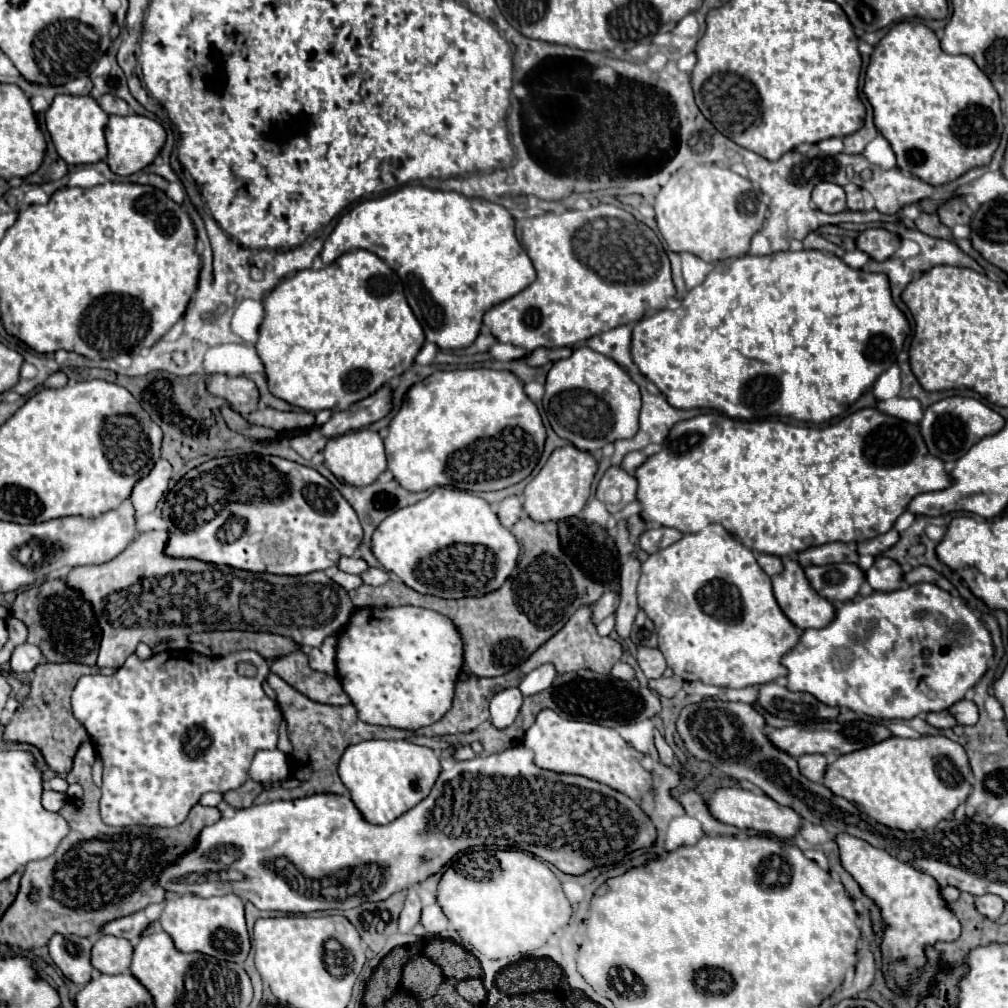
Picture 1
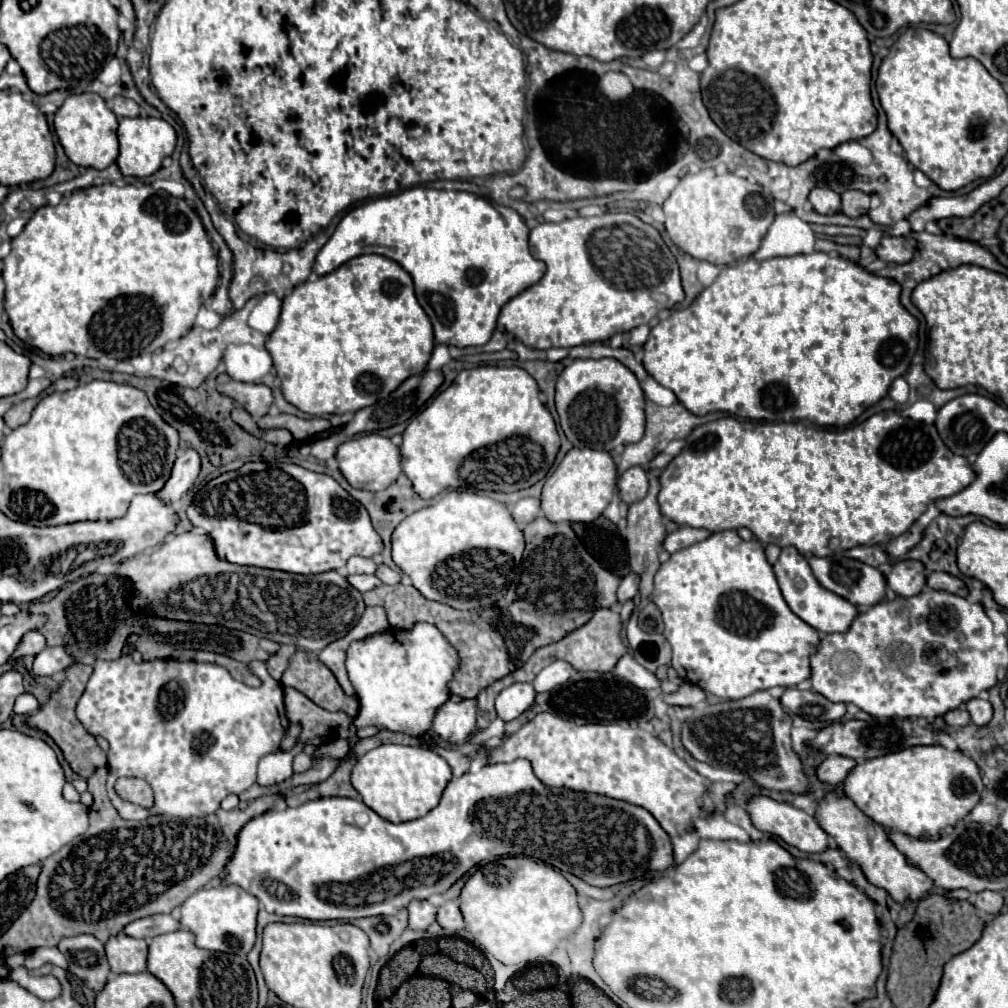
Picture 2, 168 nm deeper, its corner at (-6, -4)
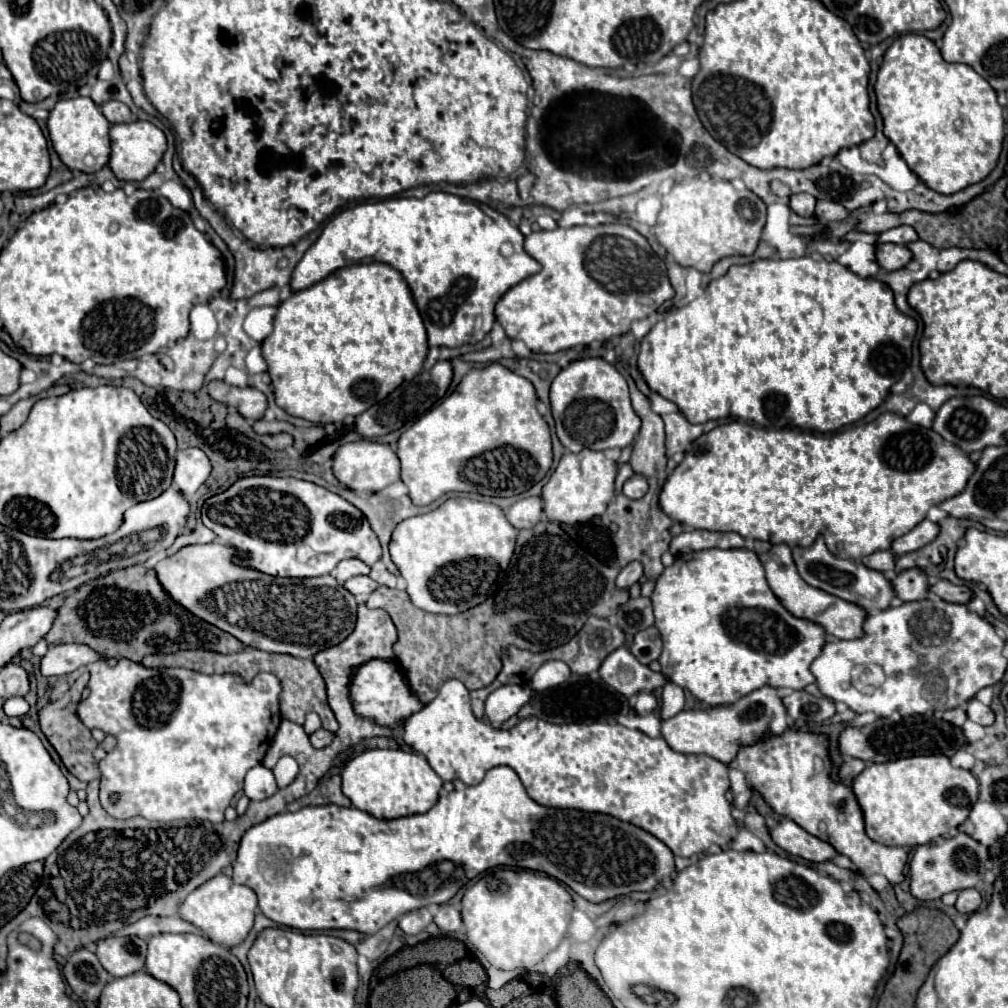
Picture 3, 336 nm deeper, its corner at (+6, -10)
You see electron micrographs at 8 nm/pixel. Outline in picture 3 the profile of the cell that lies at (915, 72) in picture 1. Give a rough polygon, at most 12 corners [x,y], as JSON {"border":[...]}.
{"border":[[902,34],[874,84],[884,136],[940,194],[996,166],[992,86]]}

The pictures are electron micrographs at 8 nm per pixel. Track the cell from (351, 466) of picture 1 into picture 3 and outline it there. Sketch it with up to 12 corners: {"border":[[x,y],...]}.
{"border":[[342,444],[334,476],[354,492],[380,492],[400,480],[388,444]]}

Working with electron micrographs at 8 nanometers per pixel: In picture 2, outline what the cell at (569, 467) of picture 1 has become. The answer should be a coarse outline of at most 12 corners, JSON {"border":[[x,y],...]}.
{"border":[[572,448],[542,490],[552,522],[592,522],[616,492],[604,450]]}

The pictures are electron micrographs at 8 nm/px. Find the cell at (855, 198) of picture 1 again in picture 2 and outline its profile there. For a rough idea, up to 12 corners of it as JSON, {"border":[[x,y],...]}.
{"border":[[860,190],[840,196],[840,212],[858,218],[868,212],[870,196]]}

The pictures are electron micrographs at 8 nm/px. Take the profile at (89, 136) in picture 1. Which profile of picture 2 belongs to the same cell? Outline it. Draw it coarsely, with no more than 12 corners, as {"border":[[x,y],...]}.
{"border":[[94,92],[68,96],[54,118],[66,156],[108,168],[116,114]]}

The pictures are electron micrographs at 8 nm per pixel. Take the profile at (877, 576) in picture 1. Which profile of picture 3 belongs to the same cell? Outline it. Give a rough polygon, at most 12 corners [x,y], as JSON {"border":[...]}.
{"border":[[920,568],[900,572],[892,580],[904,602],[922,600],[928,592]]}

